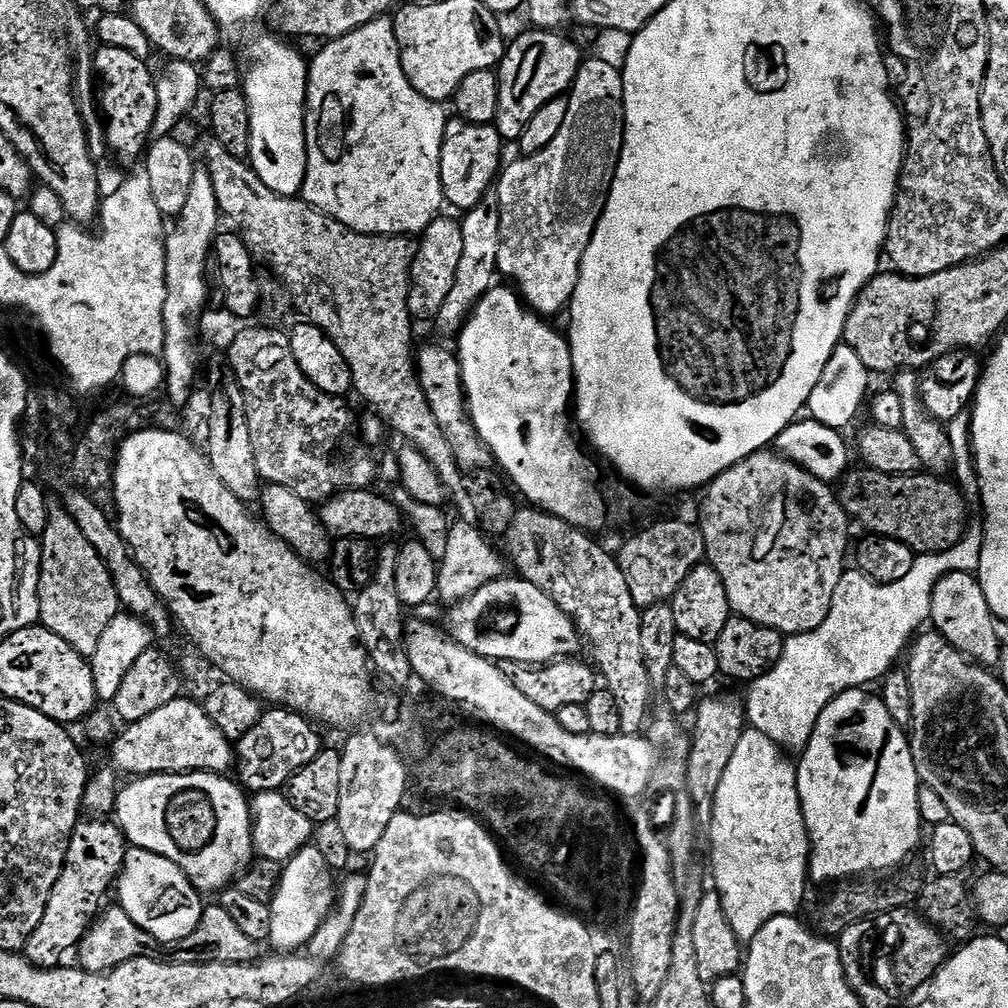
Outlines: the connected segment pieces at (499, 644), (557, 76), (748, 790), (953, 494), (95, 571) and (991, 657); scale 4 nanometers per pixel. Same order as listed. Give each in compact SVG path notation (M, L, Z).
M516 574L511 575L487 582L464 600L453 603L448 608L448 624L446 623L448 635L466 650L485 656L487 660L493 662L539 666L575 657L579 653L576 651L582 648L582 641L571 618L542 590L538 590L534 582L521 580Z
M531 30L524 32L516 41L507 45L504 59L498 65L500 89L498 90L498 114L496 129L506 142L519 141L522 130L530 123L530 118L554 98L565 95L582 63L580 48L572 40L560 36L556 30Z
M749 727L742 734L734 755L722 774L722 783L712 807L712 876L716 879L715 891L720 893L726 918L734 934L742 942L751 942L770 922L779 916L791 916L804 900L804 887L810 884L810 845L808 827L802 814L798 794L797 765L788 760L780 748L766 734Z
M860 466L844 477L838 495L845 514L857 520L865 533L898 538L917 554L945 552L964 537L970 523L968 504L950 480L933 474L891 476Z
M63 506L50 507L50 522L46 526L40 545L38 594L40 595L39 623L49 628L54 634L58 634L62 642L70 642L70 646L85 658L92 657L98 642L102 639L102 634L106 631L106 626L110 626L110 622L122 611L118 590L114 590L110 570L102 562L98 550L94 550L94 546L86 542L86 534L82 534L82 530L78 528L78 522Z
M948 572L934 586L932 595L932 615L930 624L935 631L950 642L962 654L966 654L975 664L992 670L1000 663L1002 645L996 616L986 602L979 579L970 572Z

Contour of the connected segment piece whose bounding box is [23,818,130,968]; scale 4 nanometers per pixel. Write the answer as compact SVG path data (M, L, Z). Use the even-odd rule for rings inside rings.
M84 818L77 824L72 832L70 850L66 854L66 862L58 882L54 882L54 890L50 894L50 902L46 902L46 914L42 914L42 922L38 922L38 930L30 934L26 942L23 955L28 961L39 968L58 968L65 963L68 955L75 953L80 947L81 938L88 932L88 925L95 920L102 911L105 903L104 895L108 891L113 891L117 883L120 871L124 869L124 859L128 853L130 845L124 837L124 832L119 824L108 818Z

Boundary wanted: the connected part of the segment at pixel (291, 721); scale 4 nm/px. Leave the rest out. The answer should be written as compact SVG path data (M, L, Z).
M279 706L269 707L261 715L254 730L235 741L234 772L237 772L235 775L239 783L252 794L283 789L288 779L302 770L306 762L314 762L314 758L322 750L320 736L315 730L317 731L301 713L290 712Z

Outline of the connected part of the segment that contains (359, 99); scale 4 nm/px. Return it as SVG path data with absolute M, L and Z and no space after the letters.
M381 18L346 34L341 40L330 40L323 45L324 48L316 57L311 57L308 70L308 107L304 114L306 126L306 142L308 143L308 161L306 162L306 178L302 199L319 212L326 213L330 218L342 222L347 228L356 232L365 232L371 236L406 236L419 237L441 215L440 207L445 207L442 178L440 177L440 155L442 154L442 138L446 115L439 103L428 100L406 78L400 61L398 38L392 29L392 20Z

